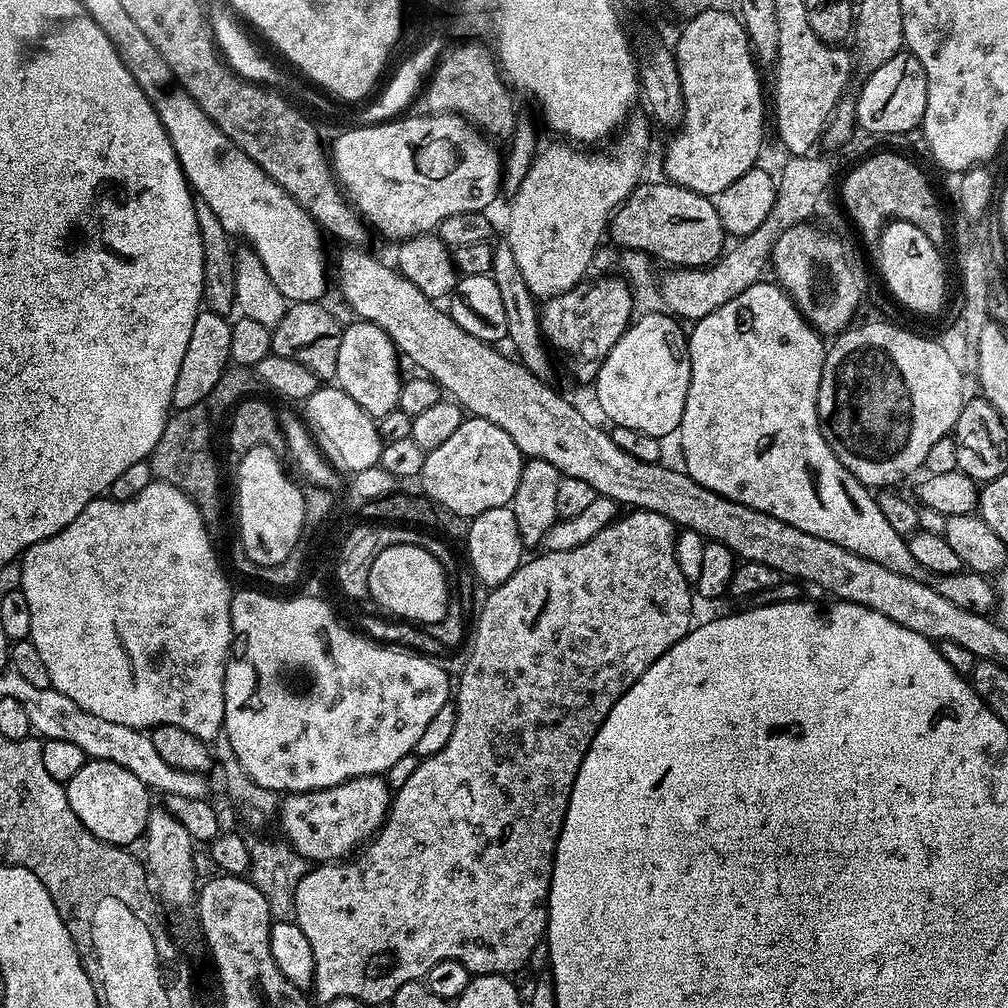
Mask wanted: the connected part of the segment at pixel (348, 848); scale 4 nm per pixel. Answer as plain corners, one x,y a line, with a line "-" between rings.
359,776
338,786
285,795
278,804
283,839
309,862
343,861
363,849
379,832
388,817
392,797
387,779
380,776

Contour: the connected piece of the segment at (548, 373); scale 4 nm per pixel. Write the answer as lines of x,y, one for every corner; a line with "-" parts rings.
506,238
497,239
493,243
490,273
498,291
501,293
502,302
505,303
506,322
507,322
507,339
511,341
516,348
515,355
524,368
530,370
539,380
548,382
553,378
552,364
548,356
549,349
540,330
539,307
532,291
523,281
522,270
515,261
514,252

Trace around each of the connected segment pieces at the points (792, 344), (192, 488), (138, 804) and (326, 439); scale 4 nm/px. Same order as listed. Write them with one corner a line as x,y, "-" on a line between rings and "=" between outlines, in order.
761,282
750,286
750,290
742,290
742,294
738,294
738,298
731,298
730,302
719,306
718,310
714,310
712,314
707,314
701,320
695,321
691,328
687,333
688,353
690,354
690,390
686,394
686,410
682,414
678,437
680,436
680,452
684,455
683,471
687,472
690,478
694,478
694,482
706,486
706,490
714,490
714,494
722,494
722,498
730,498
742,506
750,506
762,514
770,514
782,522
790,522
790,526
798,526
798,530
806,530
806,534
814,534
814,538
826,538
826,542
834,542
862,558
870,558
870,562
878,562
882,566
886,566
886,570
894,570
894,574
902,574
906,578
914,578
918,582
928,584
934,590
938,590
938,594
942,594
942,598
954,602
954,606
962,606
962,610
970,610
970,614
992,616
997,611
996,586
985,573
961,570
942,574
926,570
926,566
922,566
915,560
914,554
910,554
910,546
906,537
894,530
889,519
882,514
876,496
865,484
858,482
858,478
854,478
854,474
850,474
850,470
846,470
846,466
842,466
842,462
838,462
834,450
830,450
830,446
822,434
818,418
818,386
822,382
826,344
825,341
820,341
823,340
821,333
817,332
804,319
804,315
797,310
796,303
789,298
788,293
779,284
=
204,404
173,411
150,457
153,477
185,492
198,506
204,523
209,526
215,525
220,516
220,468
212,453
211,423
213,421
=
89,759
82,770
74,774
74,778
66,781
66,787
70,810
78,814
78,822
82,822
94,838
107,844
132,846
136,839
139,841
143,837
154,801
151,800
150,789
138,782
126,766
118,766
118,762
=
317,386
314,394
303,401
302,408
302,420
311,438
320,440
316,441
319,447
326,450
345,473
355,474
358,470
370,470
379,465
385,443
380,438
377,417
366,414
366,410
362,410
350,394
343,392
339,386

